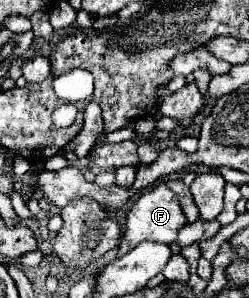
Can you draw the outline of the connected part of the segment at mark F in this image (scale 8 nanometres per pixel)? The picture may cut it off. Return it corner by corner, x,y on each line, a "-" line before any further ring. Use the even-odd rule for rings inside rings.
159,183
153,189
145,191
135,201
133,209
129,211
129,215
127,215
127,231
123,235
123,241
121,241
121,247
119,247
119,255
125,255
133,247
137,247
141,241
157,241
157,243
171,245
171,243
177,241
179,229
183,229
185,225
187,225
187,217
181,211
177,195
165,183

